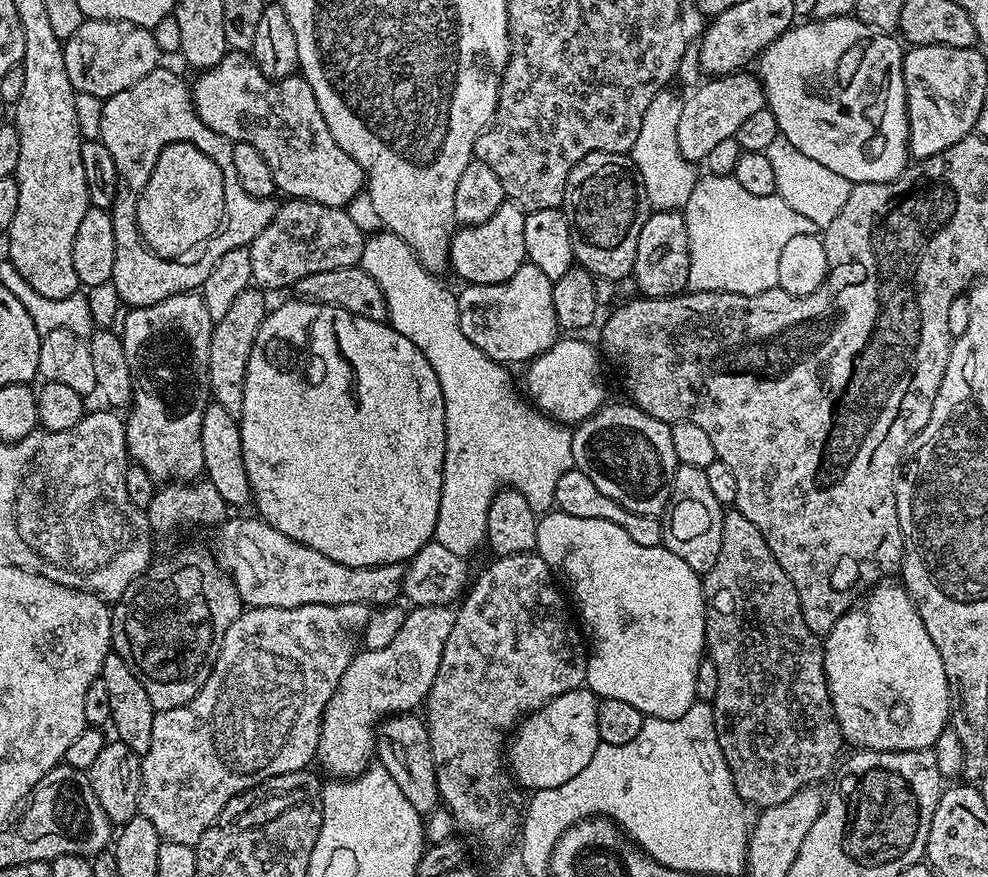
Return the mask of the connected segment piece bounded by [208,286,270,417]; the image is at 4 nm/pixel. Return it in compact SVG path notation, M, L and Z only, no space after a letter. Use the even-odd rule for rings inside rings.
M248 287L245 292L238 294L238 299L230 310L226 310L226 315L212 325L208 363L210 396L235 417L239 417L246 398L246 366L250 362L250 350L254 350L254 338L258 338L258 330L270 311L270 304L264 301L263 295L265 293L259 287Z

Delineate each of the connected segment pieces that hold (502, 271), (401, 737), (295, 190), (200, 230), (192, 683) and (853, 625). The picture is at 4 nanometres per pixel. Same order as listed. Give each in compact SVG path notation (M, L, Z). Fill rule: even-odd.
M505 202L498 206L486 222L472 227L461 227L453 235L448 251L451 271L457 272L468 284L497 284L506 282L526 262L525 209Z
M401 712L380 721L376 729L375 759L385 768L390 780L410 802L413 812L427 814L441 803L438 794L438 778L434 766L434 754L430 746L427 723L412 712Z
M229 50L212 68L203 69L195 81L191 81L192 105L196 108L198 118L210 130L225 136L229 142L249 144L266 158L266 166L274 174L277 189L288 198L297 200L313 200L322 206L344 208L365 187L366 177L338 142L334 142L334 134L330 134L330 126L326 126L326 118L322 118L322 110L318 110L318 102L314 98L314 90L297 74L284 80L271 80L258 70L247 52Z
M170 143L160 148L158 162L153 164L150 178L136 203L139 234L157 259L181 259L184 254L201 247L223 227L225 216L224 172L208 155L192 143Z
M188 548L165 560L157 559L148 571L136 577L112 608L112 652L130 666L134 678L142 682L157 712L182 706L202 690L220 653L226 630L242 611L242 601L232 577L224 571L211 551Z
M896 582L877 584L853 607L852 611L846 613L842 618L838 618L838 622L834 622L834 626L822 640L824 646L824 673L830 690L836 721L840 727L840 735L847 743L849 740L850 743L856 744L852 746L857 749L869 752L909 752L910 750L932 748L942 734L942 730L949 727L950 724L950 697L948 695L948 683L946 682L946 669L942 667L942 658L938 654L930 634L926 634L926 626L922 626L922 618L914 606L910 594L899 583L892 583Z

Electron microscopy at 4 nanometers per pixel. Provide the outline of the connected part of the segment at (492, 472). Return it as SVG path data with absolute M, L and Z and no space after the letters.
M387 230L371 233L365 239L359 267L364 268L366 274L370 274L370 278L378 282L386 298L387 323L394 330L398 330L398 334L410 338L410 342L414 342L414 346L422 350L430 366L434 366L434 374L438 374L446 408L446 456L434 540L435 543L446 546L446 550L454 550L454 554L471 557L471 552L479 544L485 543L488 507L502 488L517 488L537 514L547 513L555 505L554 490L558 486L558 478L562 478L562 474L566 474L566 470L574 466L572 428L556 423L552 417L539 412L527 399L519 400L516 397L516 388L512 385L511 374L508 373L511 371L505 365L482 354L482 350L478 350L478 346L474 346L474 342L470 342L470 338L462 334L458 322L457 293L451 292L440 281L443 279L439 275L427 269L402 238Z

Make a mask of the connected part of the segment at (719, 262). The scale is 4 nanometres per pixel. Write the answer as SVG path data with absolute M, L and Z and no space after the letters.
M701 175L682 211L690 254L688 288L694 292L753 296L777 287L782 246L795 236L815 236L818 232L810 218L786 206L781 196L750 194L731 175Z

